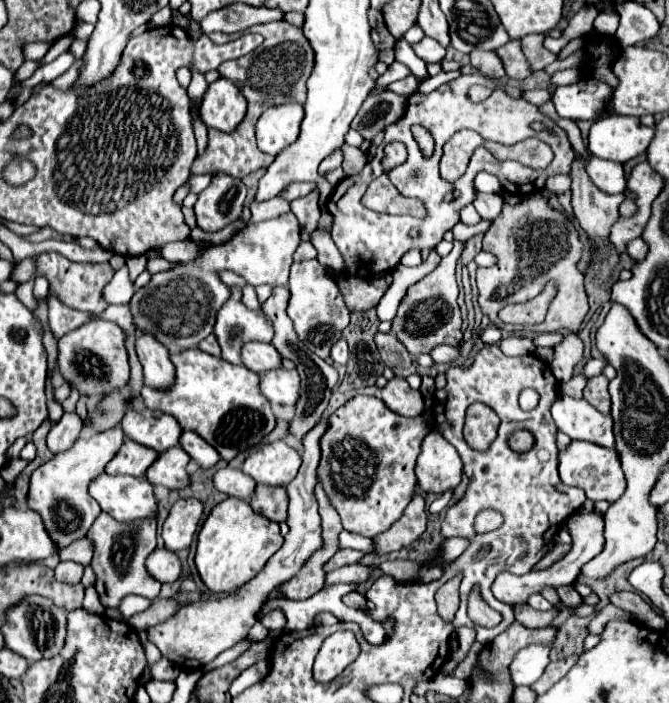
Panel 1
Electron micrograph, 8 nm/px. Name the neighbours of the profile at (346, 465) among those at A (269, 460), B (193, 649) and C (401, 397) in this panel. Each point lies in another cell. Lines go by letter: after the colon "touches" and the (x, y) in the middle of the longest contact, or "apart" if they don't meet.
A: apart
B: touches (319, 451)
C: touches (396, 412)

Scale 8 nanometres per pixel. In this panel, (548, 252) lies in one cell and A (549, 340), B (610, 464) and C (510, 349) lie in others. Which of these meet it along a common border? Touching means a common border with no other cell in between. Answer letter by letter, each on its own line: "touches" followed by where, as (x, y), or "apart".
A: touches (548, 332)
B: apart
C: touches (512, 333)

